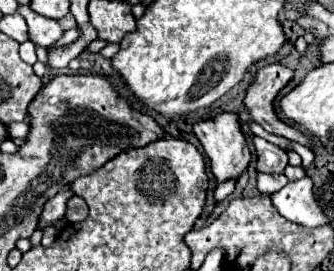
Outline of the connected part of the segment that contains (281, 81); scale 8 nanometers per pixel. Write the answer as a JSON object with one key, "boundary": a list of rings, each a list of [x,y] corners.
{"boundary":[[[269,64],[269,66],[263,66],[257,76],[255,76],[255,82],[249,86],[247,90],[247,96],[245,96],[245,106],[249,108],[251,116],[255,118],[257,124],[261,124],[265,130],[273,132],[273,134],[279,134],[279,136],[285,136],[287,140],[293,140],[293,142],[299,142],[307,148],[313,150],[313,140],[309,138],[309,134],[301,132],[299,128],[295,126],[289,126],[285,124],[277,112],[275,112],[275,98],[277,94],[293,80],[293,70],[283,66],[283,64]]]}

